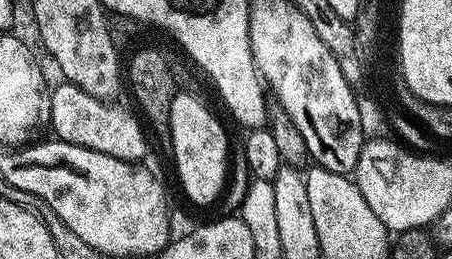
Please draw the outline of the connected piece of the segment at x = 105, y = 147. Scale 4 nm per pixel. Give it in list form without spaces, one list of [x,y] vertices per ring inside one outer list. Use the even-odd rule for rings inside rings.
[[[60,84],[51,91],[52,117],[50,130],[62,142],[69,142],[82,148],[90,148],[94,152],[102,152],[106,156],[121,158],[124,162],[139,163],[147,152],[149,143],[141,123],[136,122],[124,110],[115,110],[112,104],[94,98],[82,88],[71,84]]]

